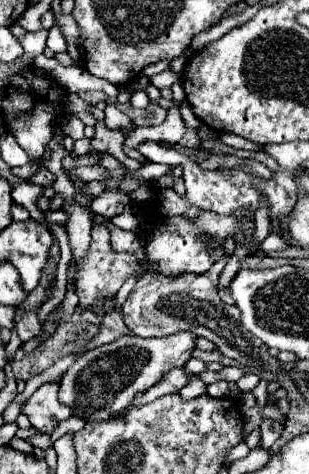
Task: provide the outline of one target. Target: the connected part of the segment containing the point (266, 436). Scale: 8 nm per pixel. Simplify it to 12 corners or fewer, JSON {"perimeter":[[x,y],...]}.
{"perimeter":[[263,419],[261,446],[270,450],[283,431],[283,424]]}

